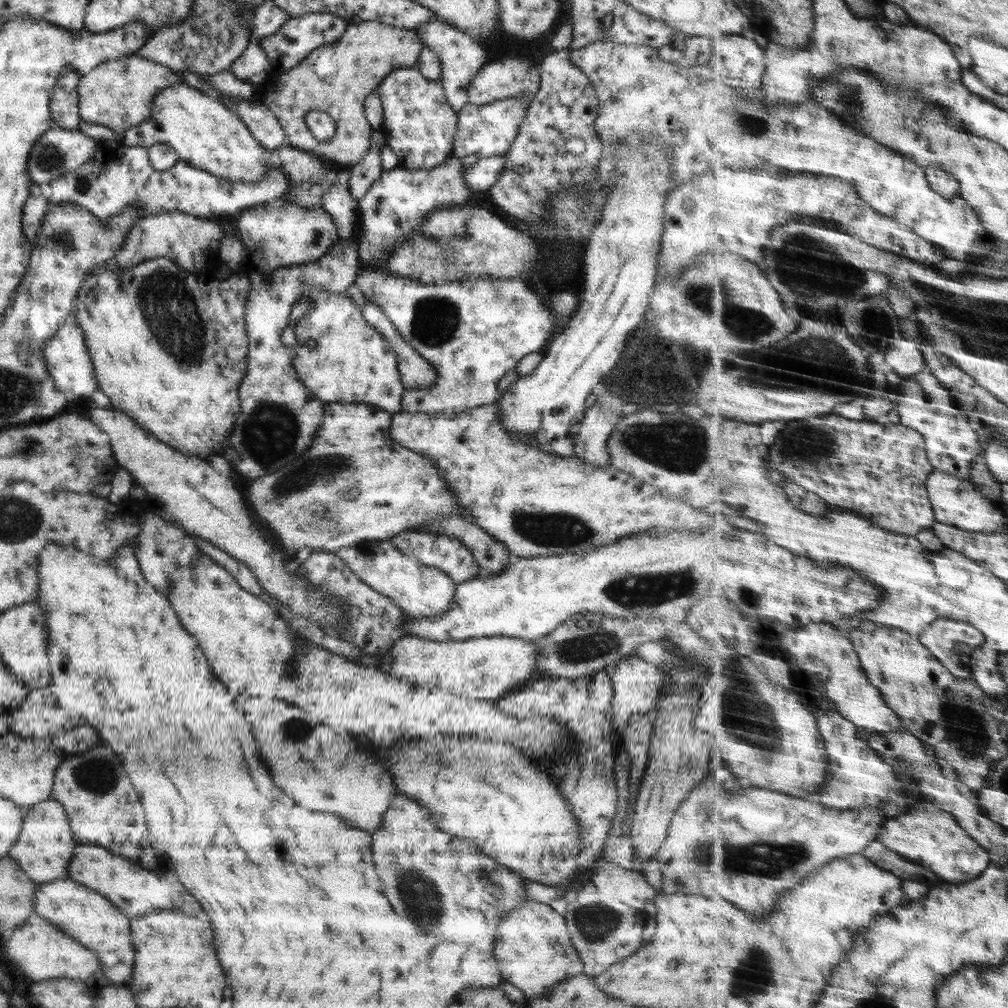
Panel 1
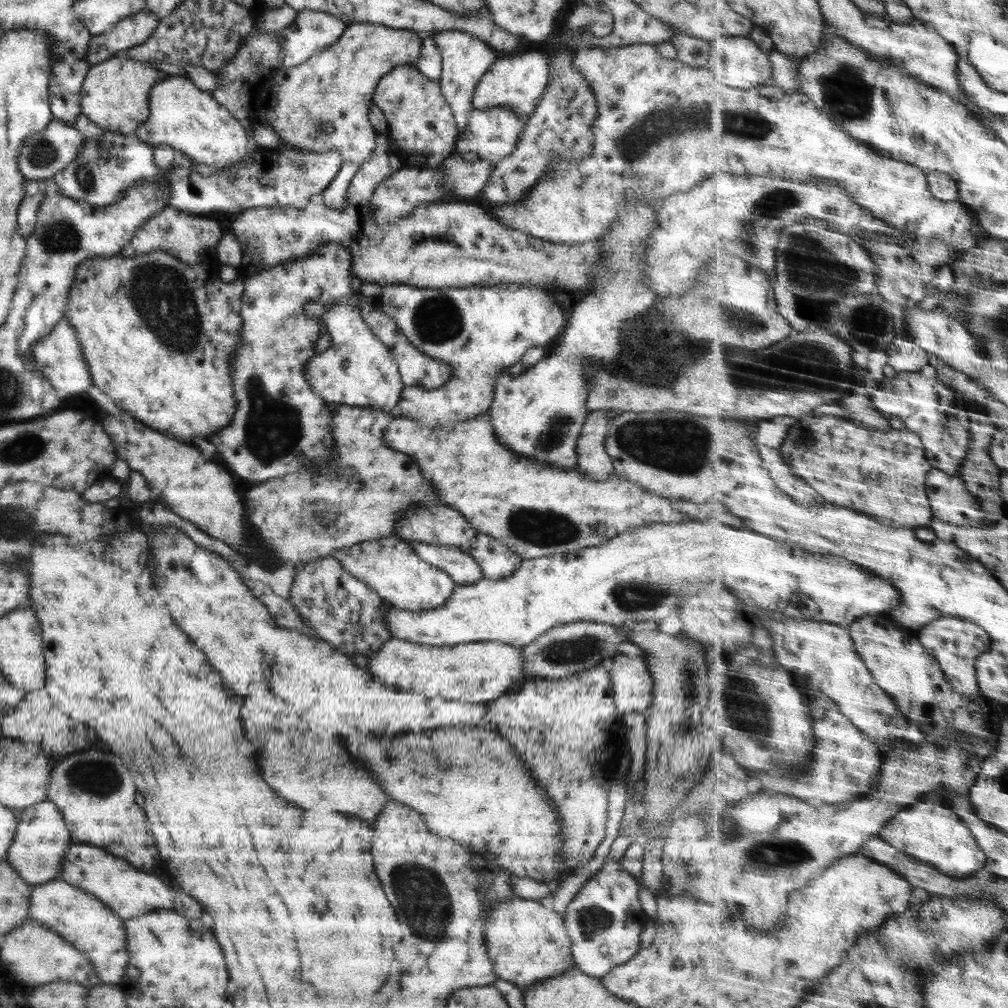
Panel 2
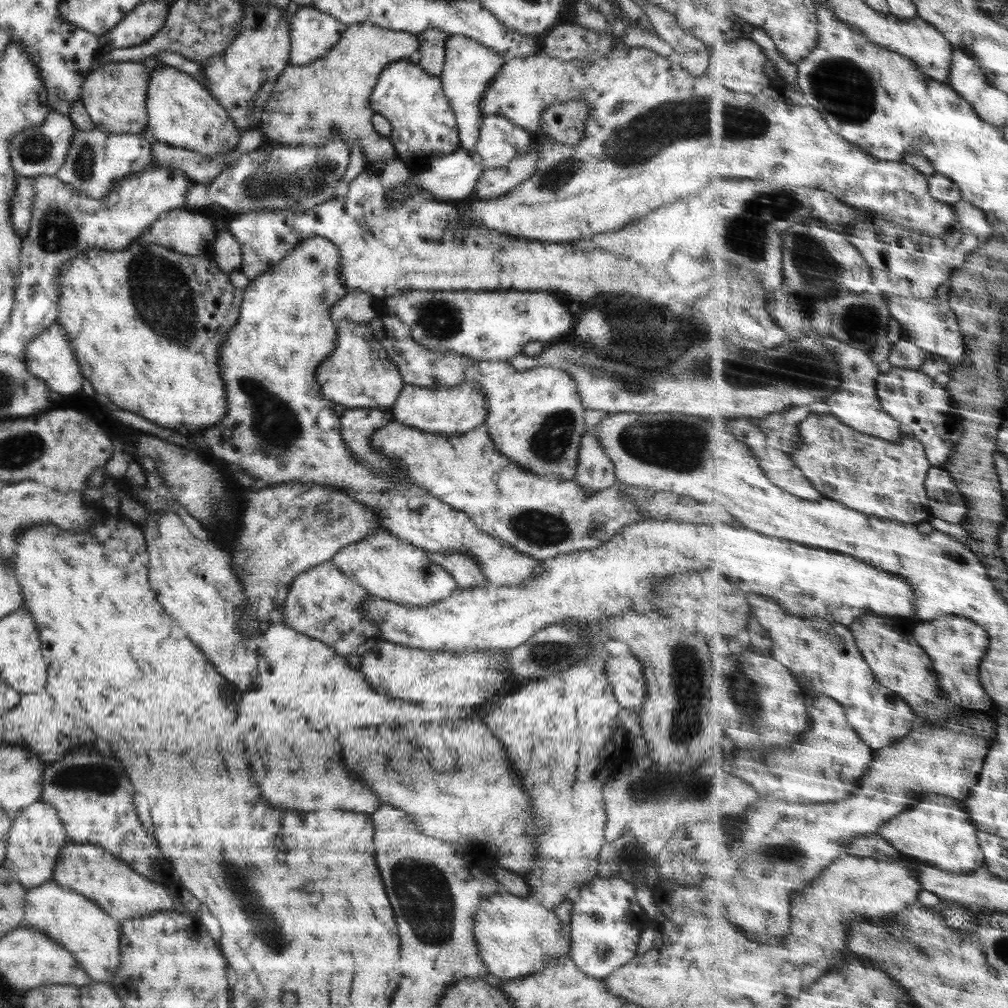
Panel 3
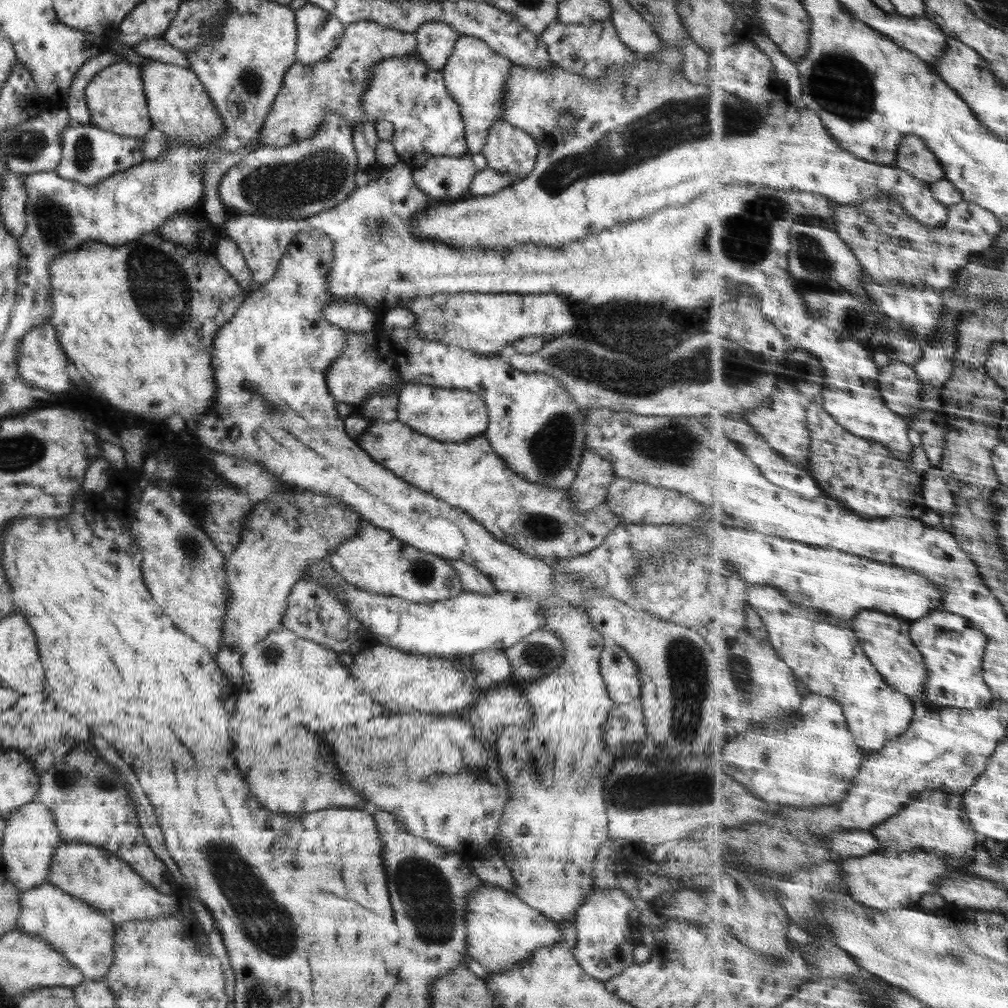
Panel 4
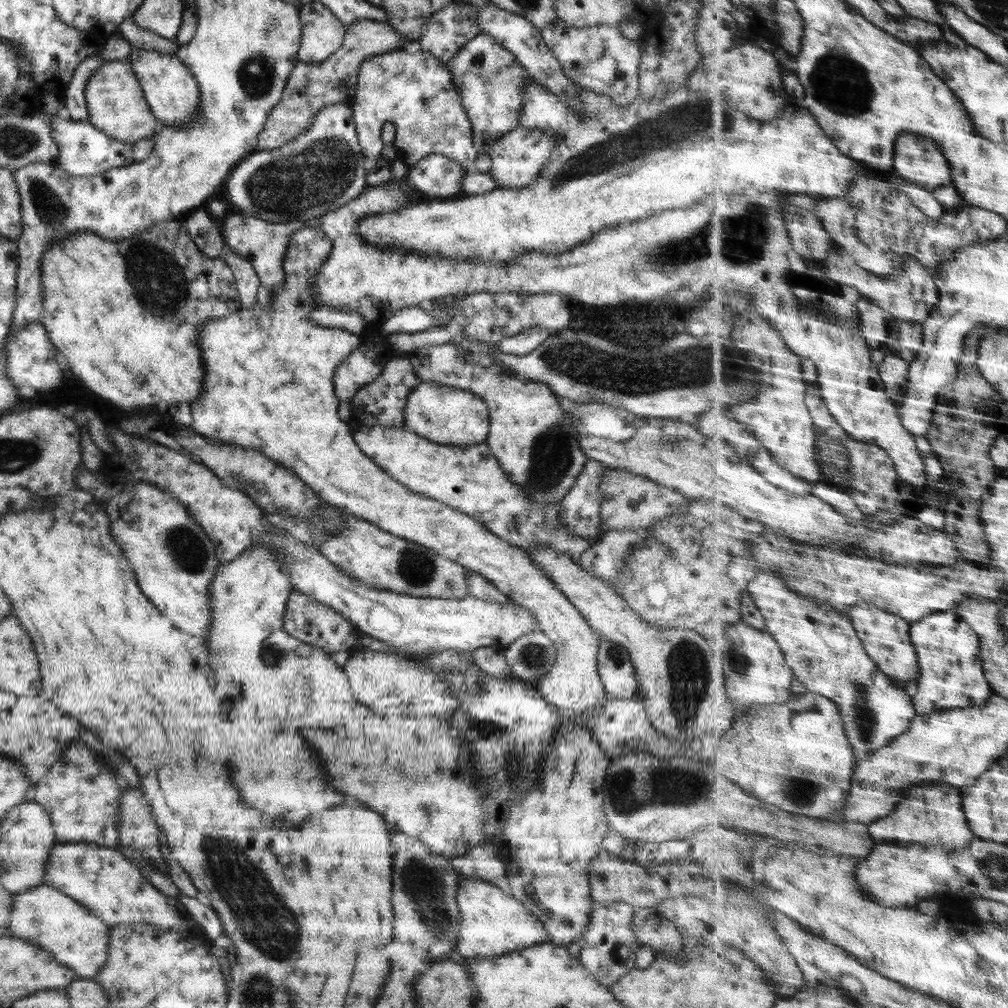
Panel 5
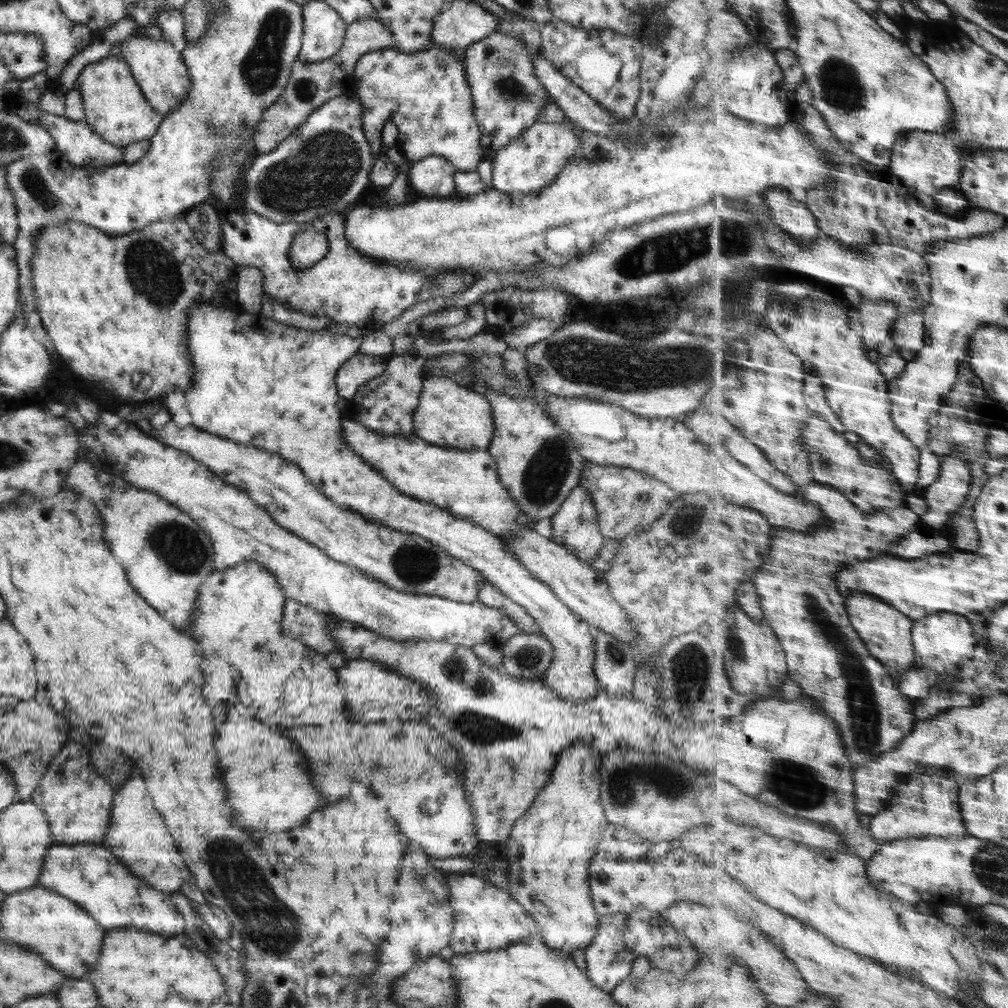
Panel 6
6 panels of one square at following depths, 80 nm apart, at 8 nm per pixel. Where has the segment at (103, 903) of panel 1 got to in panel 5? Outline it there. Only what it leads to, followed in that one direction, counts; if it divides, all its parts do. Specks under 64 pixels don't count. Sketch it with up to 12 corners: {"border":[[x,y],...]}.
{"border":[[41,884],[17,894],[9,936],[93,978],[109,927]]}

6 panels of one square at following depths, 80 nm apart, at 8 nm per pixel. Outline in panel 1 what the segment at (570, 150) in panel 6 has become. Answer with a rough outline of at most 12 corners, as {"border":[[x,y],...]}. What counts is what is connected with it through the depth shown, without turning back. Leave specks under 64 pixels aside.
{"border":[[523,97],[465,104],[452,154],[503,156],[525,118]]}

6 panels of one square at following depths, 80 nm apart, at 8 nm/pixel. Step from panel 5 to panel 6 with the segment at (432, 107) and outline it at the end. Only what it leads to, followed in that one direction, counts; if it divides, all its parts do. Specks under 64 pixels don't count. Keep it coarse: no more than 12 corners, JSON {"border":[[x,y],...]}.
{"border":[[388,47],[355,63],[373,156],[484,158],[463,54]]}

